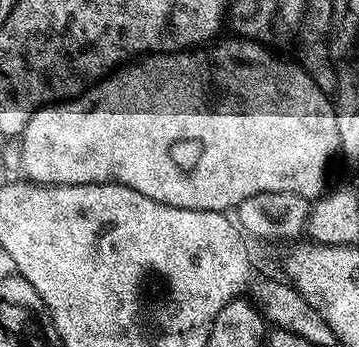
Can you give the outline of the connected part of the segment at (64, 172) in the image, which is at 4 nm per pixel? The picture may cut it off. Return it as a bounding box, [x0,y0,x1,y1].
[18,39,341,213]

